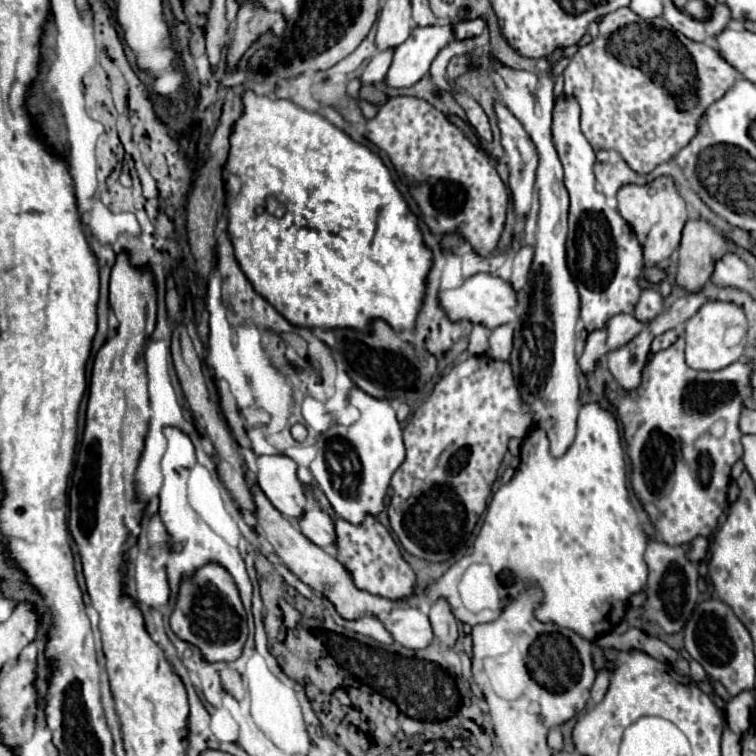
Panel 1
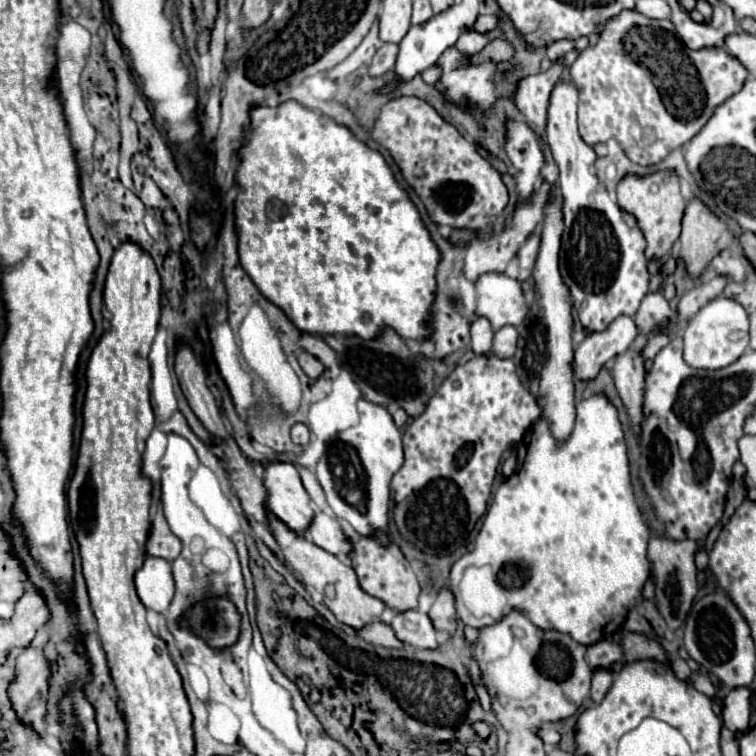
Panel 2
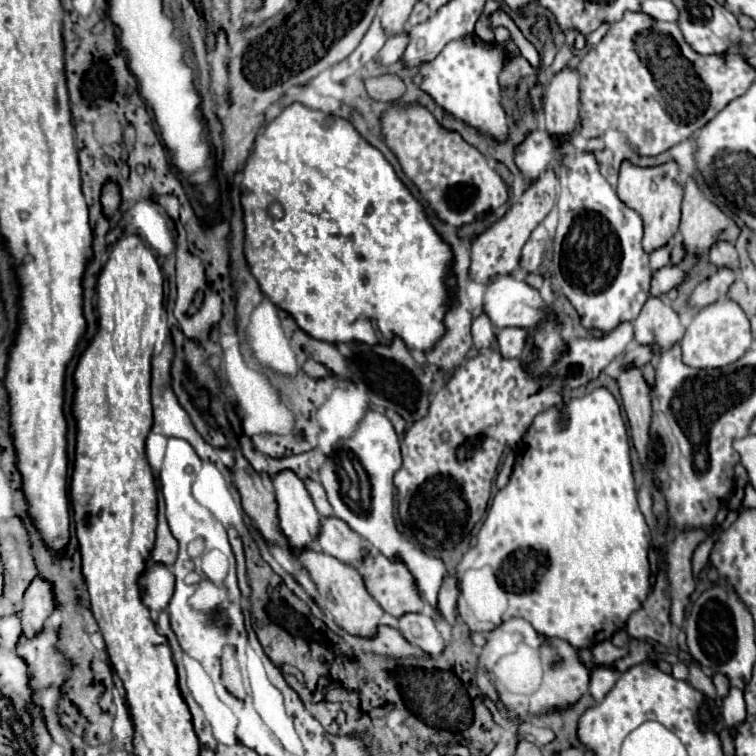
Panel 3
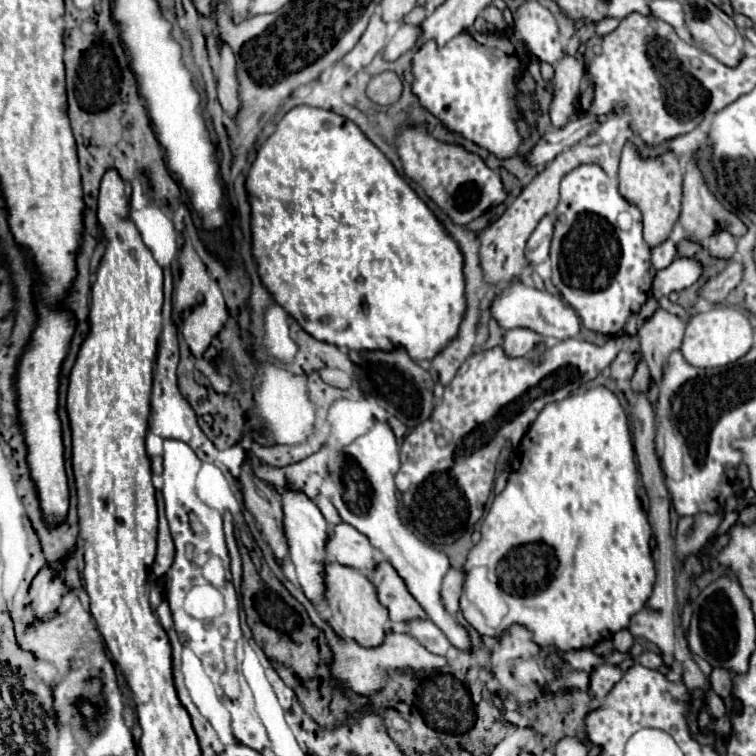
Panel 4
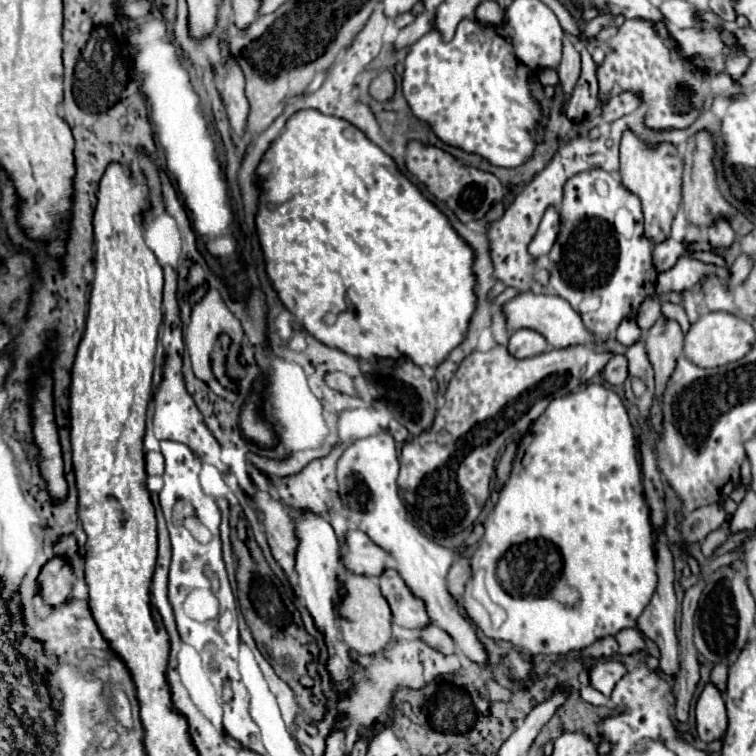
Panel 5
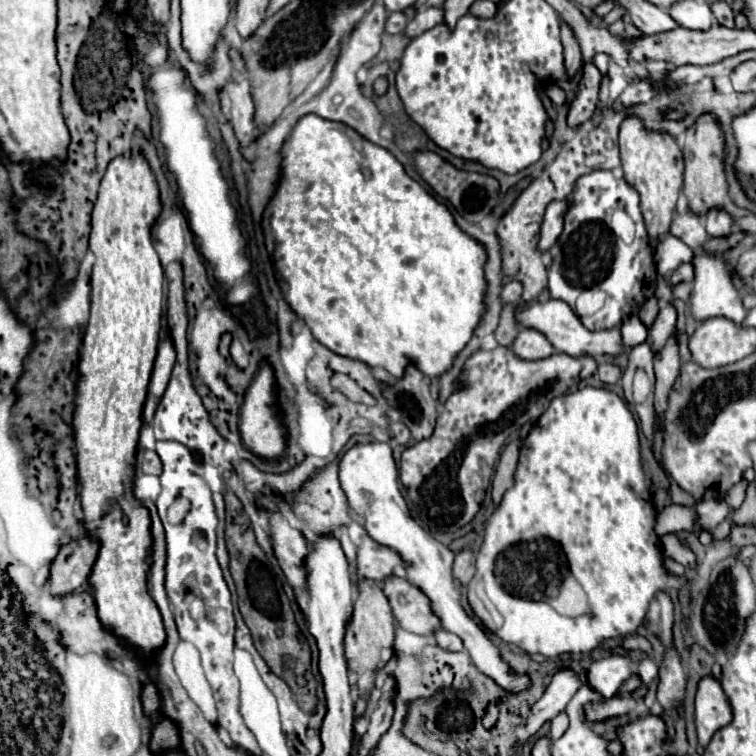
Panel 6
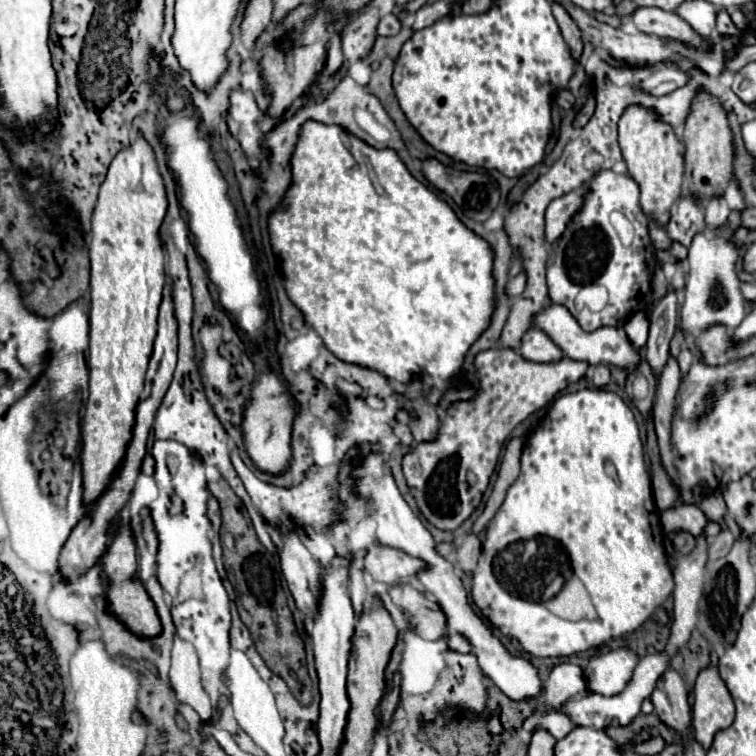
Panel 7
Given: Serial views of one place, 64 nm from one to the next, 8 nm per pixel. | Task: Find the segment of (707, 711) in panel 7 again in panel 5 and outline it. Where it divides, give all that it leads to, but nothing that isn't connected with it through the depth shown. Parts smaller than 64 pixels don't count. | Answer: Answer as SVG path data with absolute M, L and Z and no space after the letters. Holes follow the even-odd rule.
M706 684L696 704L696 726L702 742L720 740L728 728L724 698L714 684Z

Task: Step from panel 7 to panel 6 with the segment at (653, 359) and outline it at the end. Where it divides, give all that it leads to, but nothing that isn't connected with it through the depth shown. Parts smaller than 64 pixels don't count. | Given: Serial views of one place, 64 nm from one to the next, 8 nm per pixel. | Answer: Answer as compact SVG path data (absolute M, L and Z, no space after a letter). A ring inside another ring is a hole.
M664 304L660 308L660 314L648 336L652 350L660 350L664 346L664 342L670 338L672 330L674 330L674 326L676 326L676 308L672 304Z

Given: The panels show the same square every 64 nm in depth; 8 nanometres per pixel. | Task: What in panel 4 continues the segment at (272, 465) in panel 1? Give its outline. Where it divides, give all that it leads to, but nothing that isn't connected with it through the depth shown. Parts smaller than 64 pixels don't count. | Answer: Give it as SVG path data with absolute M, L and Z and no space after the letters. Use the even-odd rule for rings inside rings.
M284 490L280 492L282 510L284 510L284 534L288 540L290 560L296 566L300 586L304 594L314 602L324 594L324 562L326 558L326 538L328 538L328 522L324 520L318 506L300 490Z

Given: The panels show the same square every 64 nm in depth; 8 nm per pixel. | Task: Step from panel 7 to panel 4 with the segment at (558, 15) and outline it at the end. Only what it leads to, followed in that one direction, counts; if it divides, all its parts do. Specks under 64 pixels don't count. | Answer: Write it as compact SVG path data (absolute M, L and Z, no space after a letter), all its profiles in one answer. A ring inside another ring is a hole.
M564 56L556 68L554 68L554 92L552 102L548 108L550 122L554 128L562 128L570 116L576 114L578 96L580 96L580 84L582 84L582 62L578 58Z

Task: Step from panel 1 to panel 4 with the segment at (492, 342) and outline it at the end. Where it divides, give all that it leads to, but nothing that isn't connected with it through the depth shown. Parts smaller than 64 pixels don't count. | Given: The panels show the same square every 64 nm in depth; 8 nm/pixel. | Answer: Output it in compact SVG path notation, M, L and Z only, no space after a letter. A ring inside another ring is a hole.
M514 328L514 330L508 330L504 332L504 342L502 342L502 348L506 352L506 356L526 356L536 340L540 342L540 336L528 328Z

